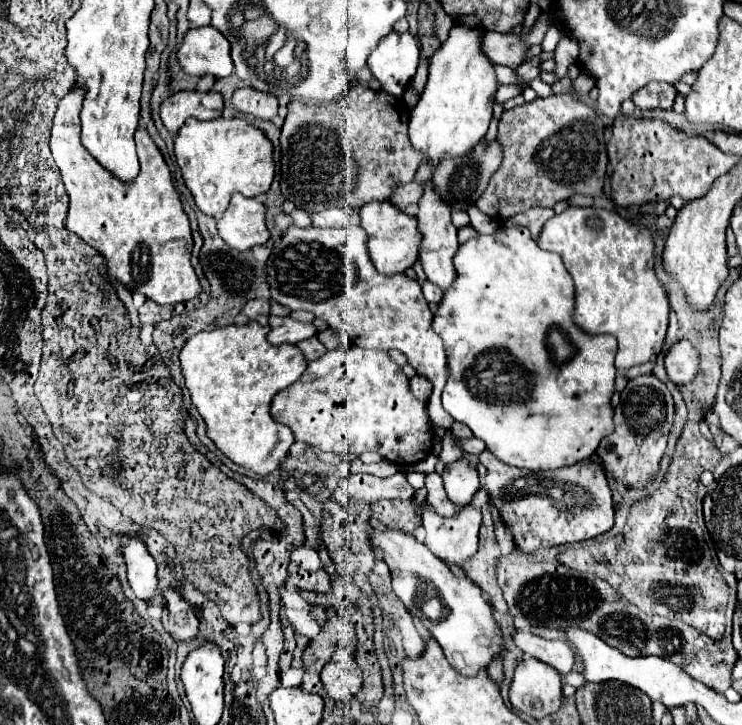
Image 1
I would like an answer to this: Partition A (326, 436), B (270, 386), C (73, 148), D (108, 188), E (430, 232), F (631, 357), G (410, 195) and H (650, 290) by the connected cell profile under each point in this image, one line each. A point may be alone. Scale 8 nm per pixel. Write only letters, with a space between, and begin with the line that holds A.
A
B
C D
E
F H
G

